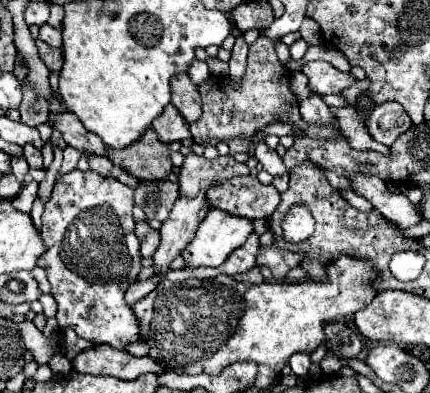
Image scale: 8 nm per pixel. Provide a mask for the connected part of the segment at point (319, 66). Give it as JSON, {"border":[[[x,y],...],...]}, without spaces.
{"border":[[[308,62],[302,68],[302,72],[310,80],[310,90],[318,92],[322,96],[326,96],[326,94],[340,94],[342,90],[346,90],[352,84],[358,82],[352,74],[340,72],[338,68],[334,68],[328,62]]]}

